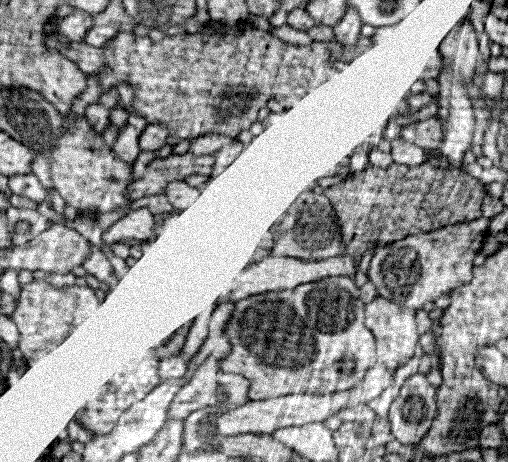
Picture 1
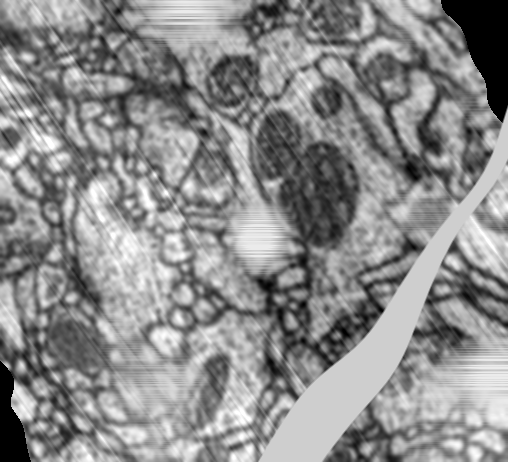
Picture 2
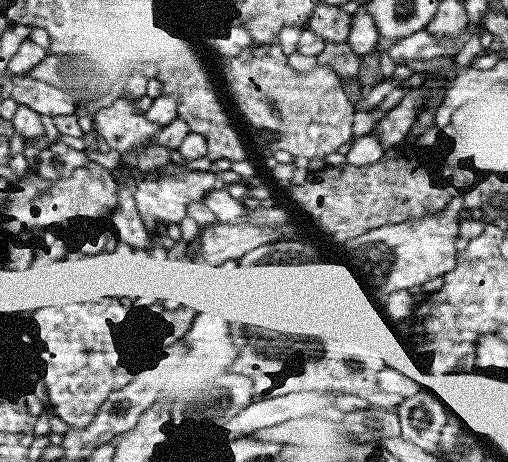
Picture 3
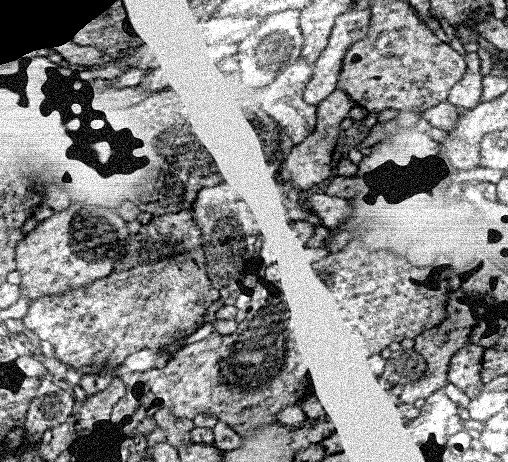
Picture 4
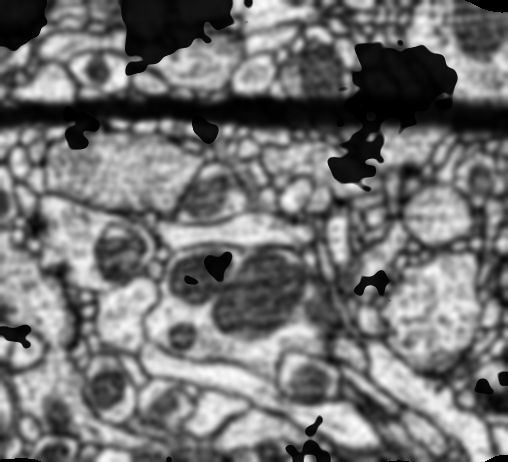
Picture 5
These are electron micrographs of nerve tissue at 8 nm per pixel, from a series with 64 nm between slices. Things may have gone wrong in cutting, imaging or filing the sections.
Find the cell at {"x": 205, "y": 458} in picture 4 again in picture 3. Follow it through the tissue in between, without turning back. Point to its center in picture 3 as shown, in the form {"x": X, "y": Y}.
{"x": 328, "y": 21}

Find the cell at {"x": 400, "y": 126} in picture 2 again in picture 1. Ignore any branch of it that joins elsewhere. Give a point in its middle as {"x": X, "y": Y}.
{"x": 314, "y": 442}

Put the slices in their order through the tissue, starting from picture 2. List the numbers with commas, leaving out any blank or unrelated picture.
2, 5, 1, 3, 4

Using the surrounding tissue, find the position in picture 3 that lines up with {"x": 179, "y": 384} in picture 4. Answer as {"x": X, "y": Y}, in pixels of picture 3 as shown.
{"x": 326, "y": 117}

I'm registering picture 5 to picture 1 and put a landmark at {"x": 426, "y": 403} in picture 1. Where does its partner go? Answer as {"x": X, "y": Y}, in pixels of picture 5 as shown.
{"x": 94, "y": 388}

